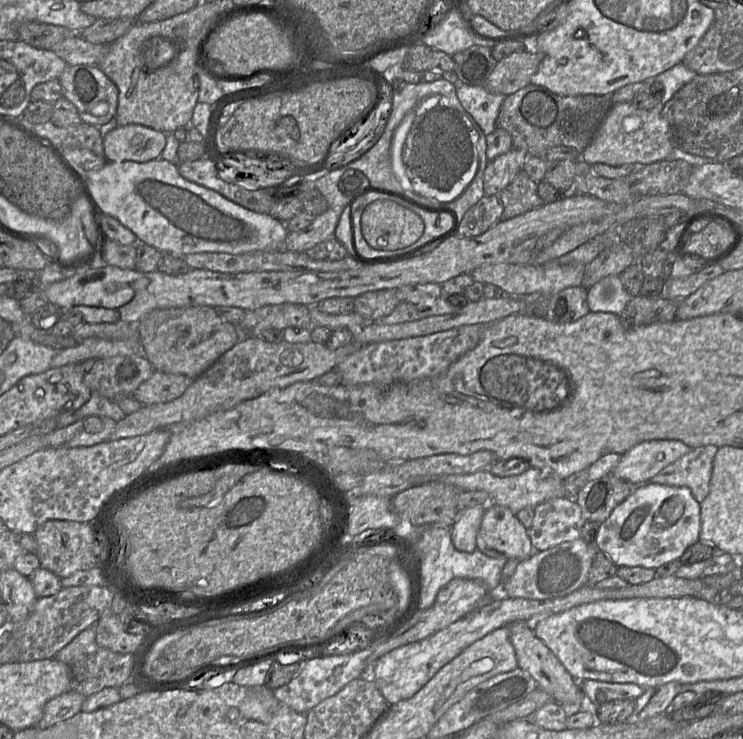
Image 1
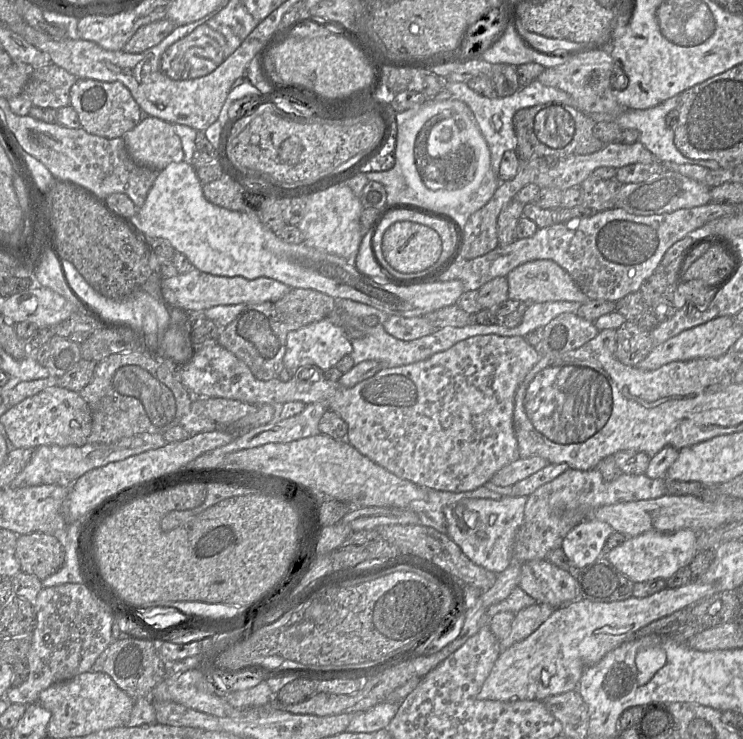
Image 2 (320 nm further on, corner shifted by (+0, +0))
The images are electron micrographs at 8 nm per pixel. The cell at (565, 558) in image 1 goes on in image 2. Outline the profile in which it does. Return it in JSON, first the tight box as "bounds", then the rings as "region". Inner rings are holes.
{"bounds":[499,603,554,651],"region":[[[536,603],[517,612],[508,636],[503,640],[499,640],[501,651],[530,636],[546,621],[554,610],[548,604]]]}

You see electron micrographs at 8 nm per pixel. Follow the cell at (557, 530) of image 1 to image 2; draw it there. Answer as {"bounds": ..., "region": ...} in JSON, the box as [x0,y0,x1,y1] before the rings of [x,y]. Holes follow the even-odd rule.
{"bounds":[562,519,614,568],"region":[[[586,519],[564,538],[562,550],[576,568],[583,568],[604,554],[604,546],[614,529],[606,522]]]}

